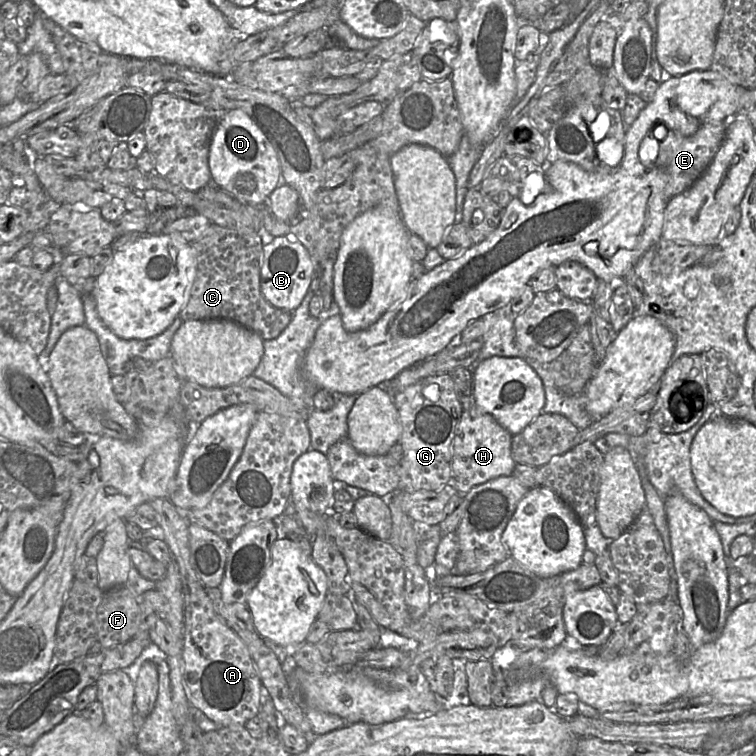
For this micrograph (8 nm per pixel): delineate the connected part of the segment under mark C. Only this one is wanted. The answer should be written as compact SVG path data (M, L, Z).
M215 223L195 241L188 242L196 251L197 271L190 297L179 317L185 321L227 319L258 333L263 340L278 337L291 321L292 312L272 306L266 301L260 288L260 269L263 260L263 243L258 233L240 233Z

